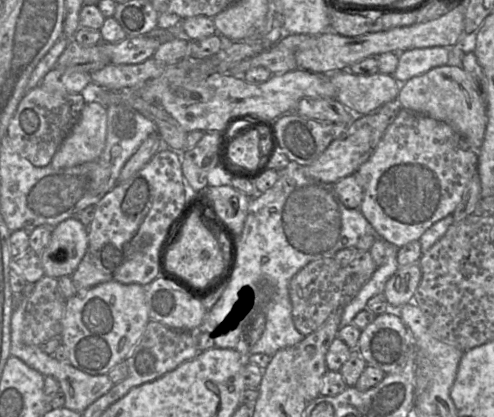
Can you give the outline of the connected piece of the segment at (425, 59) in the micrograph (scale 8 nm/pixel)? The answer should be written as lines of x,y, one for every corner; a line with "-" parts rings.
434,46
393,52
398,54
398,66
392,77
395,80
406,82
432,68
447,65
452,48
453,46

